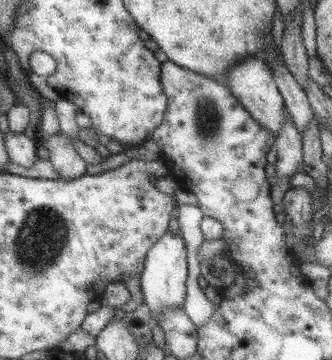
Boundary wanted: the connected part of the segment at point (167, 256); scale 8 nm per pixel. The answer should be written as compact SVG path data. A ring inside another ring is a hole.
M178 231L161 237L146 255L144 270L140 273L140 288L144 302L149 306L152 318L156 319L166 307L183 308L187 297L188 259L185 240Z

